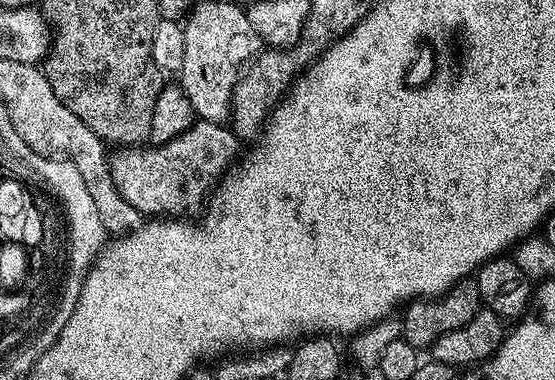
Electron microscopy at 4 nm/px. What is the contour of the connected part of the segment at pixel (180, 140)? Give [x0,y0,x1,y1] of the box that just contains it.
[108,119,239,218]

